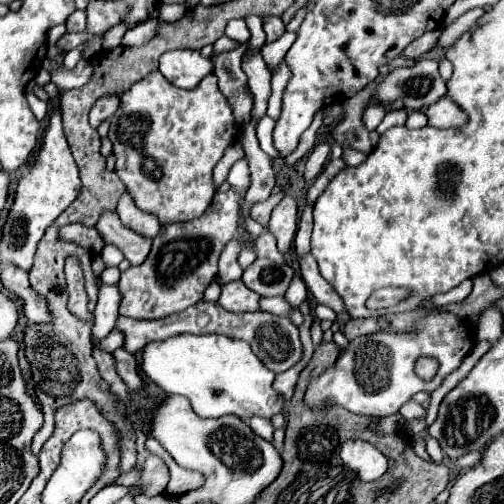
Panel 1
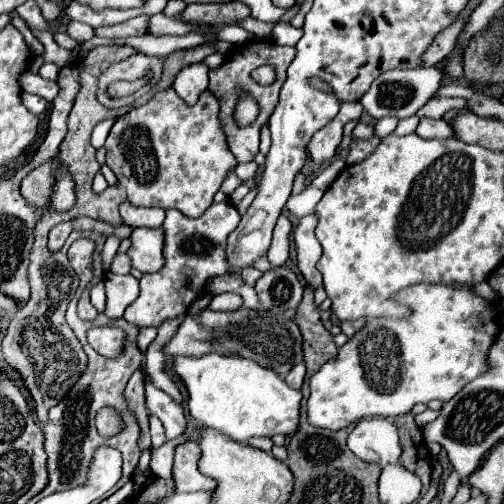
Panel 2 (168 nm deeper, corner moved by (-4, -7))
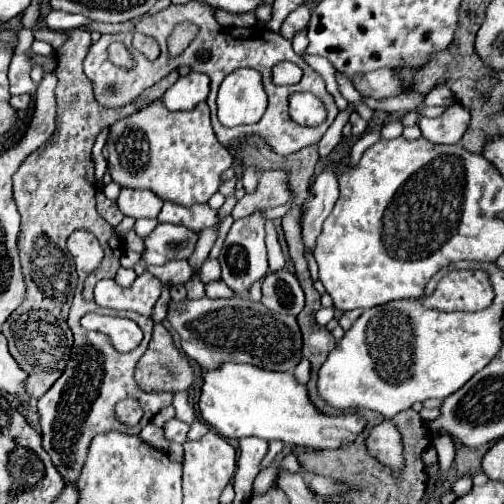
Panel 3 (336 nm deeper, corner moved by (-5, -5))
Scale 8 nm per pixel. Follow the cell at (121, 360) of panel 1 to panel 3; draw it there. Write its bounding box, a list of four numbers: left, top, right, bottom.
[164,418,188,444]

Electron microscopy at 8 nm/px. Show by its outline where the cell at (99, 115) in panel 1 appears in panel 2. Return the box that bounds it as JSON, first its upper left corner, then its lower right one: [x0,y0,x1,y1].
[91,120,113,150]

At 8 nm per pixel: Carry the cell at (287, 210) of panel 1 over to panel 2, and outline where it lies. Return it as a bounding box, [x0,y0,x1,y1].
[267,214,293,268]

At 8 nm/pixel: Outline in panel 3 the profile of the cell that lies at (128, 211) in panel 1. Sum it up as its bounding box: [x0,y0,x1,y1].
[116,188,164,220]

